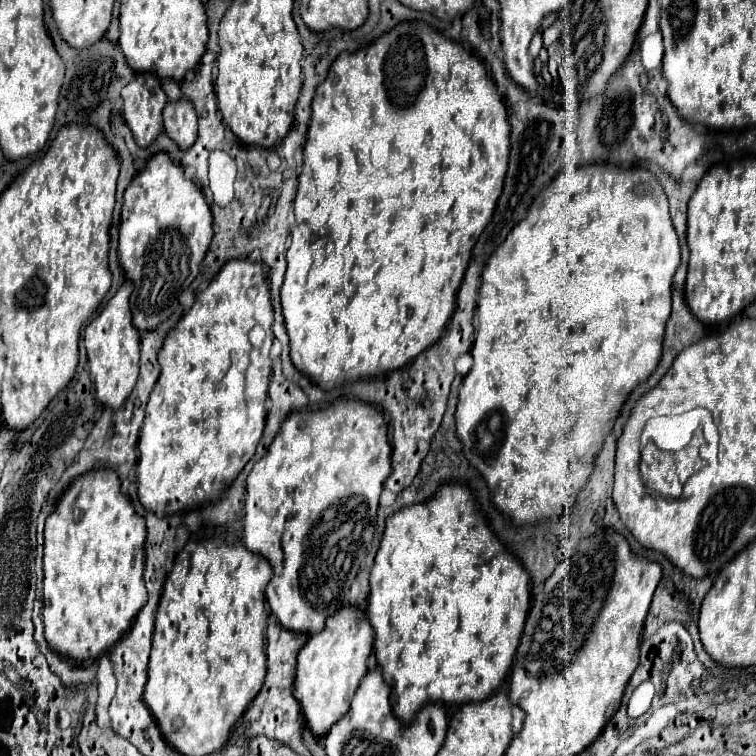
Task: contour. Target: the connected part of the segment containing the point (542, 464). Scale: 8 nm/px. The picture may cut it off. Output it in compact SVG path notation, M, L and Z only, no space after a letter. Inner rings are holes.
M591 163L577 167L573 173L559 173L559 177L555 177L555 181L551 181L551 185L547 185L539 197L535 197L531 209L527 209L527 217L519 221L515 229L511 229L503 245L499 245L499 249L487 261L481 273L481 289L477 301L479 325L471 351L475 363L463 379L455 417L457 435L463 441L465 457L485 477L497 509L509 515L515 525L557 517L565 513L565 509L573 507L579 489L585 485L593 471L593 459L599 453L603 439L611 433L627 395L637 383L645 381L659 363L665 323L671 313L671 281L679 267L679 259L679 239L671 225L669 203L657 177L647 169L629 171L615 165Z

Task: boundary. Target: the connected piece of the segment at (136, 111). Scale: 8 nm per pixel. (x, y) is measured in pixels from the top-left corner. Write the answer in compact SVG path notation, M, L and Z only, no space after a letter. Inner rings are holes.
M137 73L121 89L123 97L123 119L129 125L135 143L147 147L161 131L163 119L161 111L167 103L167 97L161 87L161 79L151 73Z

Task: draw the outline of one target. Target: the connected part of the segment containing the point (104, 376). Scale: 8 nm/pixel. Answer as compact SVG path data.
M125 281L119 291L109 299L101 313L85 327L83 343L89 359L89 373L95 383L95 397L101 405L119 409L129 397L139 375L139 331L131 321L129 295L133 291L131 281Z

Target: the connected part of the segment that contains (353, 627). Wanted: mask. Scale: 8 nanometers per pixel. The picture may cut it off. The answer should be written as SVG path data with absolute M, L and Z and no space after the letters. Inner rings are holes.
M345 605L343 609L339 609L339 613L335 613L335 617L327 617L327 625L319 633L311 635L311 639L299 651L297 675L295 675L295 697L301 703L303 717L309 729L317 737L325 735L331 729L331 725L337 723L343 717L343 713L347 713L351 697L359 687L361 677L367 673L367 659L371 653L373 653L373 629L367 623L365 613L355 605Z

